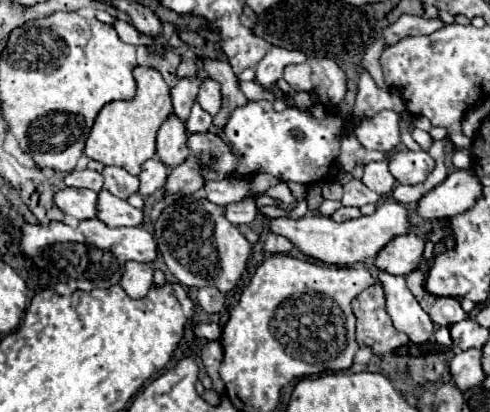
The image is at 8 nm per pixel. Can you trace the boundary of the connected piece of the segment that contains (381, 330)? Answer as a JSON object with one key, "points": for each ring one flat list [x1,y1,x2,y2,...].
{"points":[[379,283,371,285,353,299,353,313,357,317,359,347,367,345,375,355,383,355,409,343,409,337,397,331,385,313,385,295]]}

